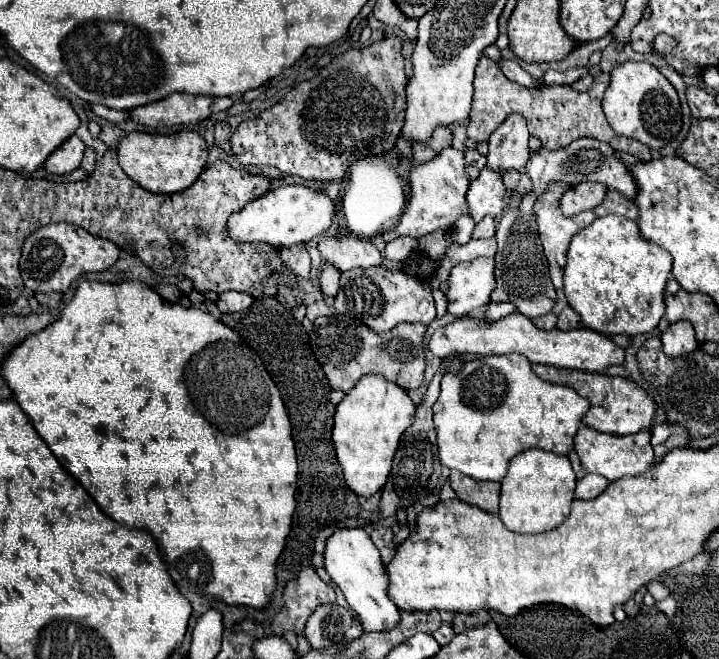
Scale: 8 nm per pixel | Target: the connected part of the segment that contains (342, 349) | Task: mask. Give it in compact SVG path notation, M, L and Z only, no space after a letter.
M346 315L318 317L310 333L310 345L330 381L332 389L348 393L360 377L378 373L402 389L410 391L422 385L426 369L426 325L422 323L400 323L386 333L374 333L370 327L350 319Z

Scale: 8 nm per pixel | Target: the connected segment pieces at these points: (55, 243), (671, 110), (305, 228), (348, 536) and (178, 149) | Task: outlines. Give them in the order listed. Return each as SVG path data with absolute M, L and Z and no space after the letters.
M50 223L28 235L22 247L20 275L24 279L24 285L32 291L66 293L76 277L80 277L82 273L106 271L110 265L116 263L116 259L118 259L118 247L112 241L102 239L98 235L90 235L78 225Z
M626 61L610 71L612 79L604 93L604 113L610 127L624 137L632 137L650 149L662 149L682 129L682 107L672 83L646 61Z
M280 185L268 191L264 197L248 203L242 211L234 213L228 219L228 231L232 239L242 243L266 241L278 247L290 247L320 237L330 227L334 213L336 205L324 191L316 191L304 185Z
M356 527L356 529L334 531L334 535L326 543L324 559L326 559L328 575L342 589L342 593L354 613L354 619L360 621L360 625L362 625L362 633L390 631L398 625L400 609L388 597L386 567L380 559L378 547L372 543L370 535L364 529Z
M134 131L128 133L118 145L118 161L124 173L152 193L178 193L188 189L206 167L206 157L208 145L196 131L176 135L150 135Z

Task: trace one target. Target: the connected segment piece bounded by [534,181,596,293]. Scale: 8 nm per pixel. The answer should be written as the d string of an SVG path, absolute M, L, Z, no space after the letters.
M558 181L548 183L546 191L534 203L534 213L536 213L536 221L538 221L538 233L540 233L540 239L542 239L542 245L544 245L544 253L548 257L550 279L552 279L552 283L556 287L556 293L562 291L562 273L564 273L562 269L564 269L564 263L566 263L566 249L568 249L568 243L570 243L572 235L576 235L576 231L588 227L596 219L594 211L584 211L584 213L578 213L574 217L562 215L562 211L560 211L560 197L570 187L574 187L574 185L570 185L570 183L558 183Z

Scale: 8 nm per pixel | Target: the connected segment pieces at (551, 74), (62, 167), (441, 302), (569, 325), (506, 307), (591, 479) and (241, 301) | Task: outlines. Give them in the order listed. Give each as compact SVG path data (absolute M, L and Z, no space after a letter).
M548 70L544 73L542 77L546 85L565 85L567 83L567 78L564 72L558 72L555 70Z
M72 135L70 139L66 139L62 143L62 147L58 147L44 163L44 169L52 175L66 175L66 173L72 173L74 169L80 167L80 161L82 161L82 155L84 155L84 143Z
M439 288L432 289L432 296L435 301L437 317L442 317L444 313L447 313L446 296Z
M566 305L566 307L562 309L562 313L558 315L558 329L568 331L568 329L578 329L578 327L582 327L578 313L576 313L570 305Z
M490 301L488 305L486 305L486 313L484 313L484 317L486 317L486 321L498 321L498 319L502 319L502 317L506 317L506 315L510 315L510 313L516 313L518 309L512 305L512 303L494 303L494 301Z
M586 473L582 479L578 479L578 485L576 485L576 499L594 499L598 497L604 489L606 489L606 479L602 479L602 475L590 475Z
M224 291L218 295L218 309L222 313L234 313L234 311L244 311L252 305L252 297L248 293L238 293L238 291Z

